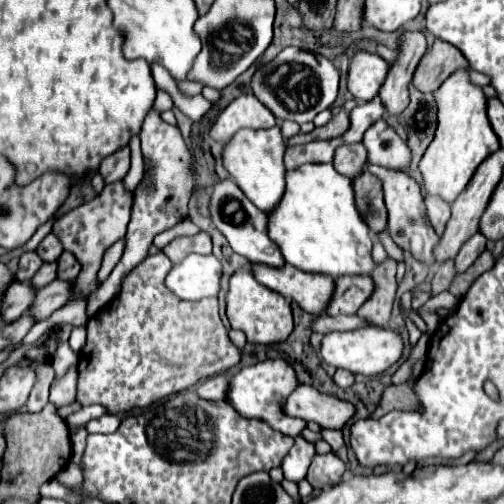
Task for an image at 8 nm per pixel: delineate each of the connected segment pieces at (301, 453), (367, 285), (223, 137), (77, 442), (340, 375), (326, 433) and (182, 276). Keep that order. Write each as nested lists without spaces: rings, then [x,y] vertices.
[[[296,437],[294,447],[288,451],[288,455],[282,459],[282,471],[284,477],[290,481],[302,481],[306,477],[306,471],[310,467],[310,461],[314,457],[314,445],[308,443],[302,437]]]
[[[338,277],[336,279],[336,297],[332,297],[332,305],[328,305],[328,315],[354,315],[374,293],[376,285],[372,277]]]
[[[254,93],[240,95],[234,99],[216,119],[210,129],[210,139],[218,143],[228,143],[236,131],[250,127],[250,129],[268,129],[276,125],[276,117],[264,107]]]
[[[80,427],[78,433],[72,437],[72,461],[76,461],[76,465],[80,465],[80,457],[84,453],[84,445],[86,445],[86,437],[88,437],[88,431],[84,431],[84,427]]]
[[[338,369],[336,371],[336,375],[334,375],[334,383],[338,385],[338,387],[352,387],[354,385],[354,375],[350,373],[350,371],[346,371],[346,369]]]
[[[322,429],[322,439],[324,439],[326,443],[330,443],[332,451],[338,451],[338,449],[344,445],[342,431],[336,431],[336,429]]]
[[[192,253],[184,257],[166,277],[166,287],[184,301],[216,297],[220,289],[222,265],[214,255]]]

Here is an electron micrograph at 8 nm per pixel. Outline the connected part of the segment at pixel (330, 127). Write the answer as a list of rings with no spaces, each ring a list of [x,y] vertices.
[[[340,111],[338,115],[334,115],[324,127],[316,127],[312,133],[298,133],[294,137],[290,137],[286,141],[288,147],[294,147],[294,145],[306,145],[310,141],[318,141],[318,139],[334,139],[334,137],[340,137],[346,129],[348,129],[350,121],[348,121],[348,113],[346,111]]]

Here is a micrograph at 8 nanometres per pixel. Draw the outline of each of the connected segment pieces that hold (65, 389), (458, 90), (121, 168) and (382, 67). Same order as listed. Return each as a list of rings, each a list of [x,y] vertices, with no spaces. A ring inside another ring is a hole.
[[[72,365],[60,379],[54,381],[50,389],[50,401],[58,407],[70,405],[76,401],[76,379],[78,379],[78,367]]]
[[[466,69],[448,77],[434,97],[438,105],[438,129],[434,141],[420,159],[418,169],[422,173],[426,193],[452,203],[462,193],[462,187],[466,187],[472,179],[476,167],[494,153],[496,147],[500,147],[500,141],[486,117],[486,97],[478,85],[470,83]]]
[[[122,147],[116,153],[108,155],[102,163],[100,163],[100,173],[104,175],[106,183],[114,183],[118,179],[124,179],[126,173],[130,169],[130,147]]]
[[[358,53],[350,61],[348,89],[360,101],[370,101],[380,93],[384,79],[388,77],[388,63],[376,53]]]

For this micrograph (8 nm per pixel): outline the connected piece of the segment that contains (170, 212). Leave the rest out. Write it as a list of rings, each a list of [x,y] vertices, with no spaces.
[[[150,111],[144,119],[140,139],[142,139],[142,155],[144,155],[144,161],[150,163],[150,171],[134,191],[136,197],[132,207],[132,219],[128,223],[124,255],[120,263],[114,267],[114,271],[110,273],[110,277],[96,291],[90,293],[88,307],[86,307],[88,317],[92,317],[98,309],[102,309],[120,291],[120,281],[124,273],[128,273],[128,269],[136,267],[148,255],[148,247],[152,245],[154,235],[158,235],[164,229],[172,229],[174,225],[178,225],[188,217],[188,199],[192,193],[192,171],[190,171],[190,151],[180,135],[180,129],[162,121],[156,111]]]

